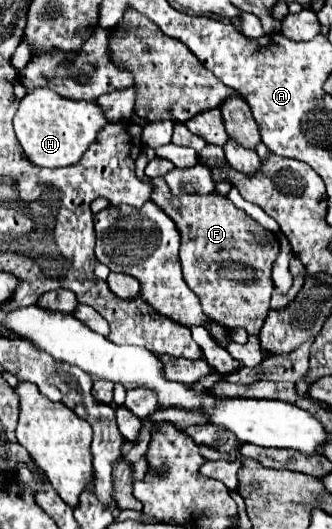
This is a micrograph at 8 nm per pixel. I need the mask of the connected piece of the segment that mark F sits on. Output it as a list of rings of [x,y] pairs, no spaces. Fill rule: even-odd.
[[[163,178],[155,180],[155,196],[151,196],[151,200],[155,204],[159,204],[159,208],[163,208],[171,220],[175,220],[179,234],[181,234],[181,250],[179,250],[179,258],[181,258],[181,266],[183,266],[183,278],[187,282],[187,286],[199,296],[203,312],[207,316],[211,316],[211,320],[225,324],[229,328],[245,328],[249,334],[259,336],[259,330],[263,326],[263,320],[269,312],[269,300],[273,294],[273,280],[271,280],[271,268],[275,258],[279,256],[279,242],[277,236],[271,234],[269,230],[261,228],[255,220],[251,220],[243,210],[237,210],[231,200],[227,196],[221,196],[217,192],[209,192],[209,194],[183,194],[183,196],[175,196],[169,192],[167,184]],[[227,262],[237,262],[241,266],[247,268],[247,272],[241,272],[241,278],[235,282],[219,282],[219,264],[227,264]]]

